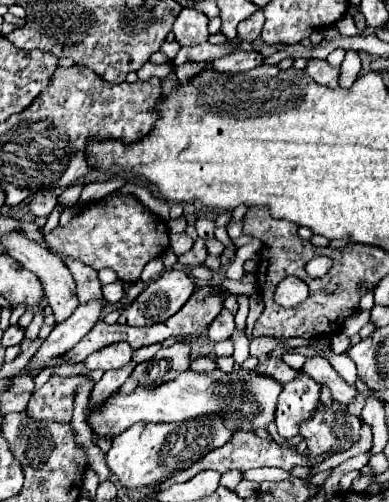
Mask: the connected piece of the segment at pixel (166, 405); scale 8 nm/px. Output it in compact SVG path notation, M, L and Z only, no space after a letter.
M219 368L211 372L185 370L175 380L163 386L137 386L129 396L111 396L101 410L87 410L85 420L91 426L91 430L103 438L117 436L135 422L181 422L197 416L225 416L225 424L229 424L231 432L257 432L265 430L273 422L281 388L281 382L277 382L271 376L259 374L257 370L239 368L229 374L225 374Z

